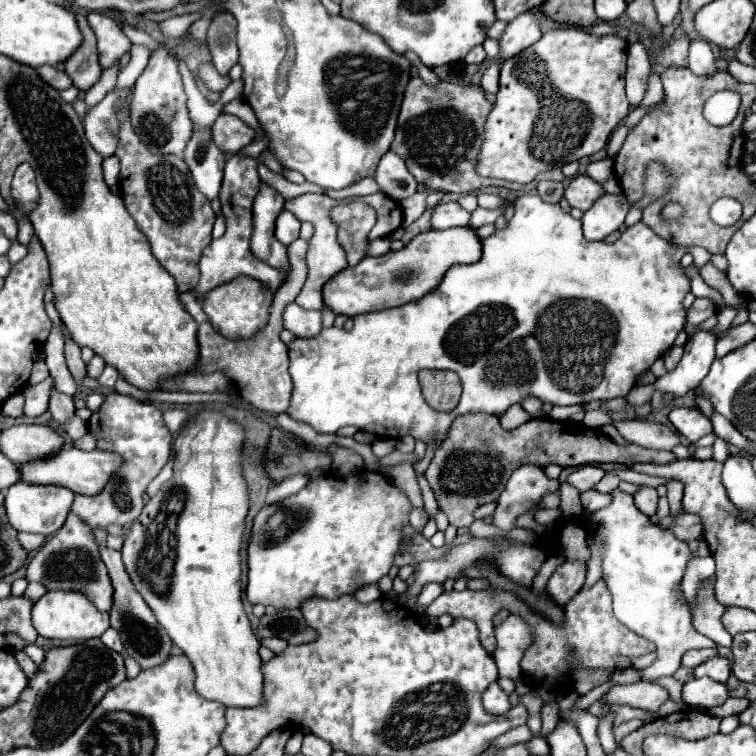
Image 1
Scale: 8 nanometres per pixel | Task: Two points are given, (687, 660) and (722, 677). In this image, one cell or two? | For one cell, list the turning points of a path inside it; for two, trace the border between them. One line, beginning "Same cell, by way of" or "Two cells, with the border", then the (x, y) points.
Two cells, with the border (693, 670), (696, 667), (698, 667), (698, 665), (701, 665), (702, 663), (704, 663), (704, 661), (707, 661), (712, 657), (715, 657), (717, 654)

